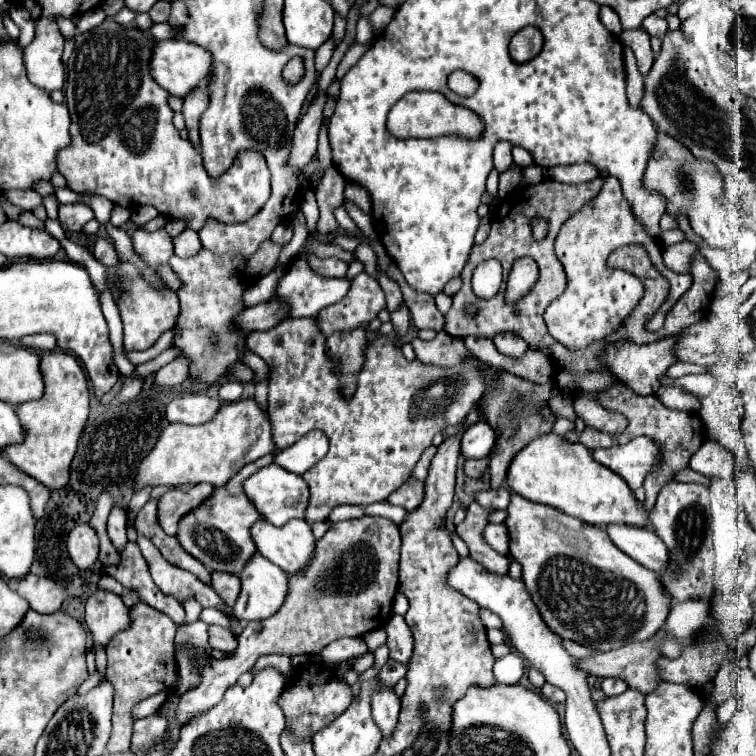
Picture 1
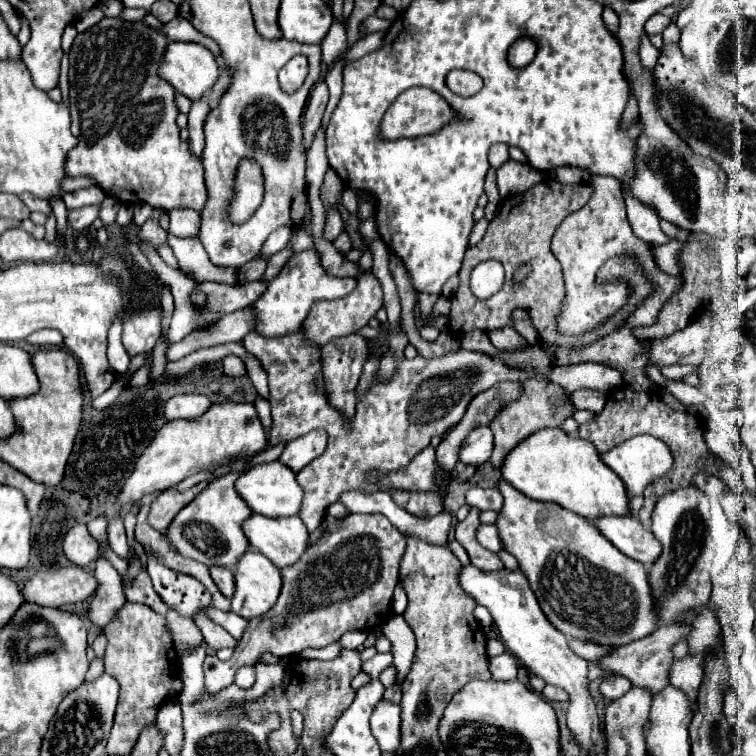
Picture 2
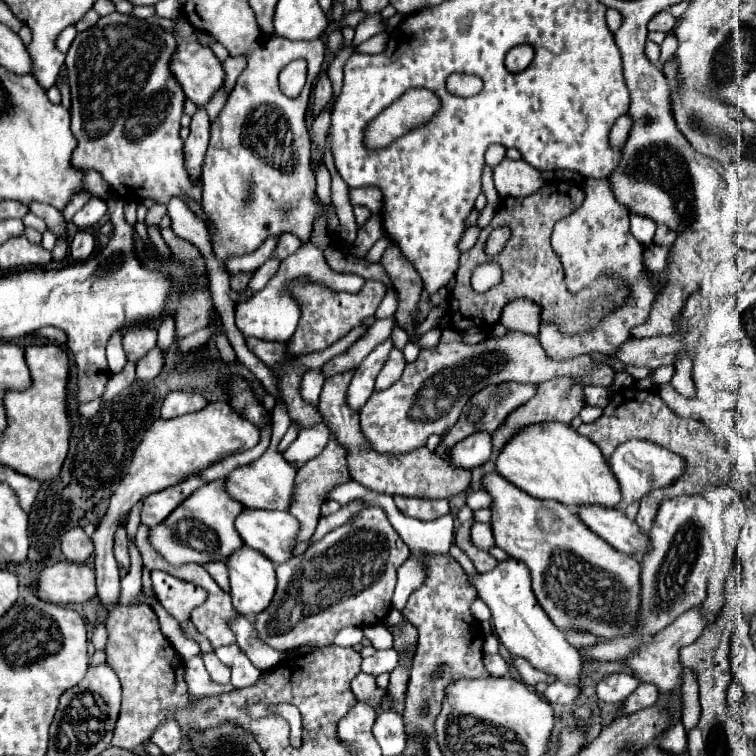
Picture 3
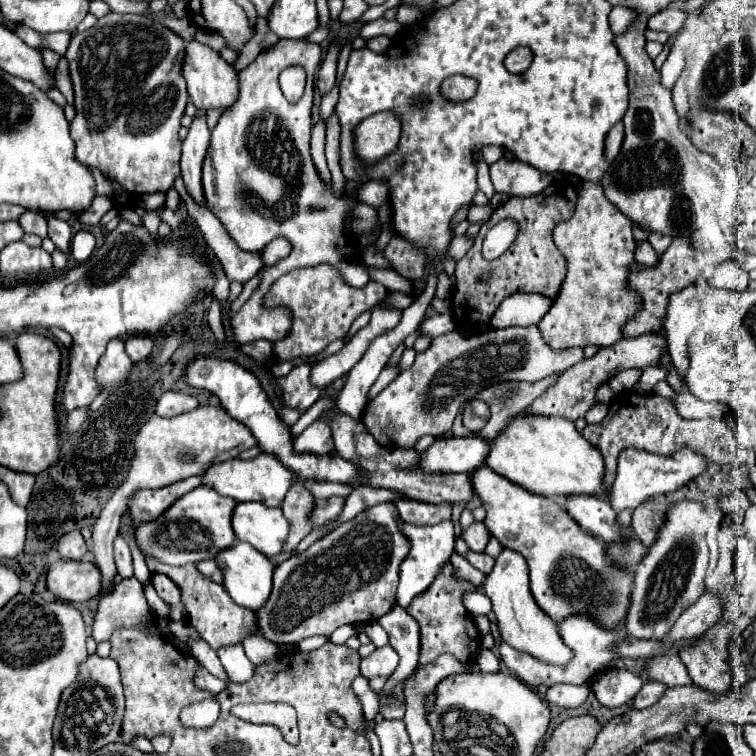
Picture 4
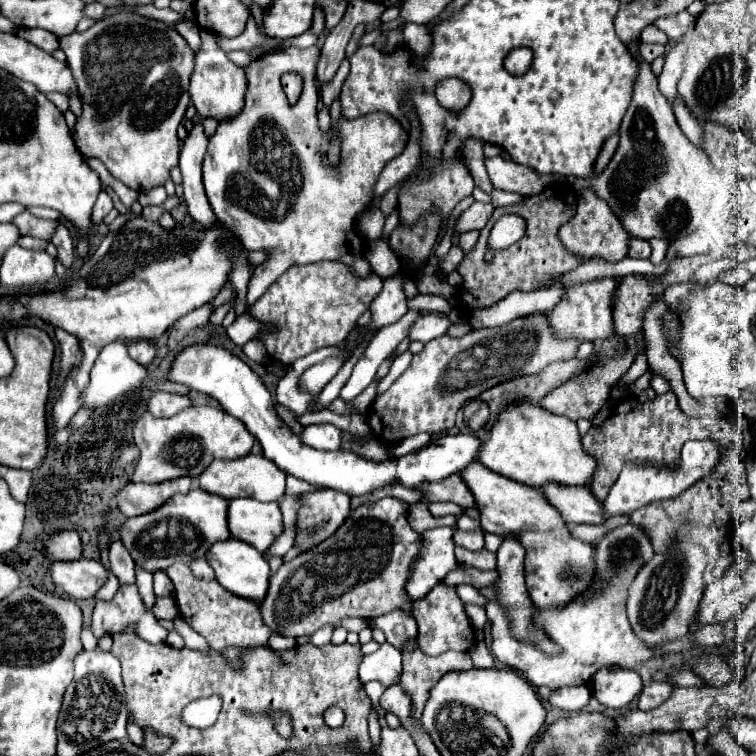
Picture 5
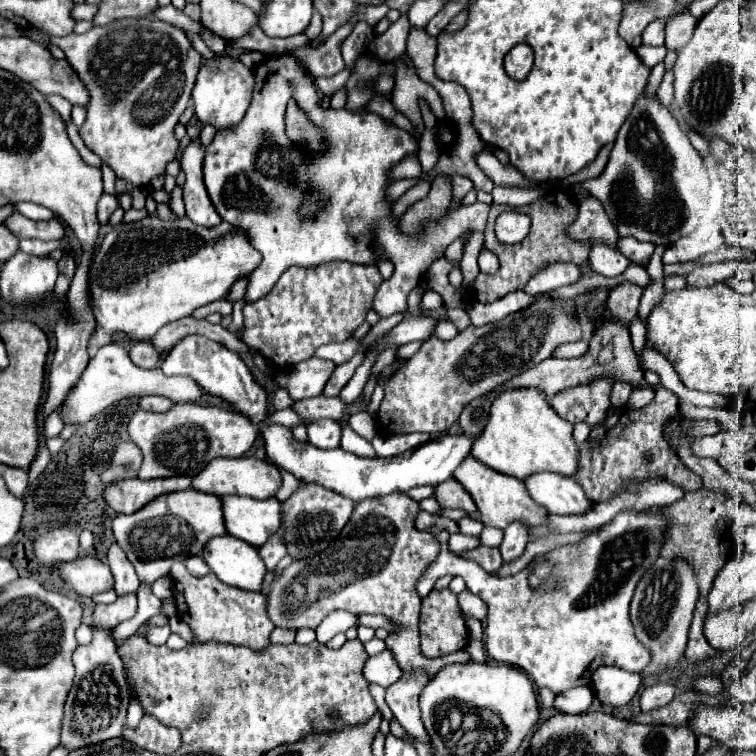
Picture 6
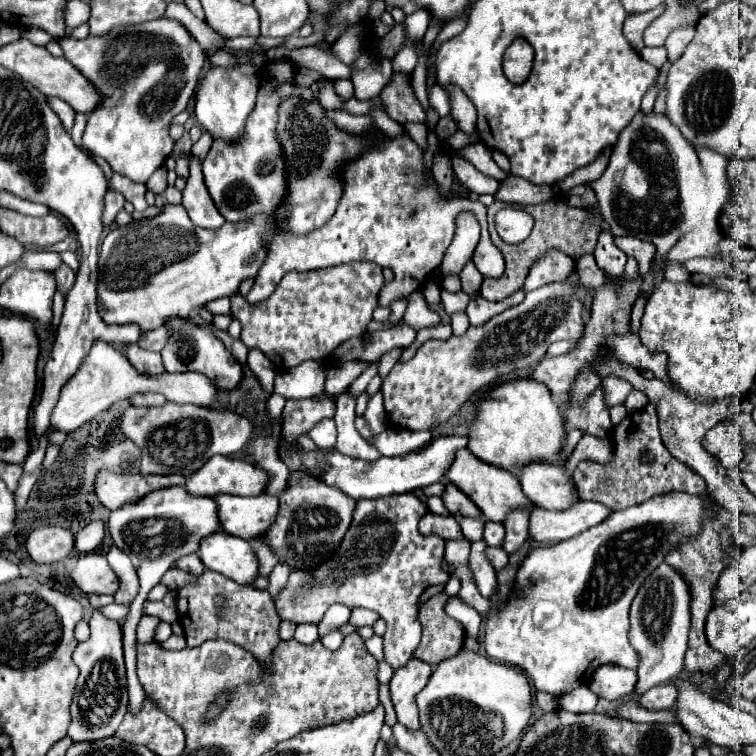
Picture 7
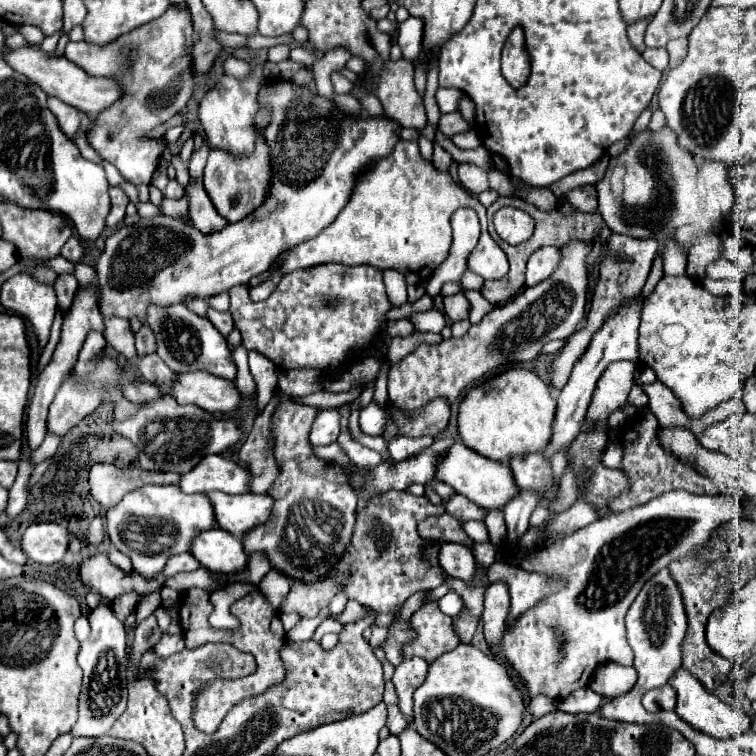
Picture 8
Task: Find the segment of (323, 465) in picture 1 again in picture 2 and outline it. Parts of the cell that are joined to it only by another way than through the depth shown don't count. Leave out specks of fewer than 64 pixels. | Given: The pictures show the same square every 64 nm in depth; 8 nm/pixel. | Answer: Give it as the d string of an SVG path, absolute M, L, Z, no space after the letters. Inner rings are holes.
M302 328L276 338L250 332L242 344L264 364L268 372L272 408L270 444L288 443L314 428L324 428L328 432L324 453L296 475L298 484L304 488L304 504L298 516L310 532L320 526L328 506L338 502L344 492L360 490L364 494L374 494L384 490L378 482L368 480L368 472L374 470L378 476L386 476L390 472L404 470L414 460L416 452L422 452L422 448L430 444L432 436L448 432L462 420L476 394L488 390L496 382L522 382L532 378L528 372L514 370L504 366L500 360L492 360L492 356L480 356L478 352L468 350L450 352L448 356L436 360L416 356L414 360L398 362L390 380L380 380L376 376L366 396L356 402L356 414L348 422L340 410L328 404L320 348L304 338Z

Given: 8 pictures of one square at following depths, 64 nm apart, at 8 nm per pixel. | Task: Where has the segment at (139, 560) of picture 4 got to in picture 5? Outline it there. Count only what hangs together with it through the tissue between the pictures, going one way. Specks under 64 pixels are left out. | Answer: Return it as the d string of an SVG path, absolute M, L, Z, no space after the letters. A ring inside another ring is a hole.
M136 564L136 584L138 584L138 590L140 590L140 596L144 600L144 604L148 608L152 608L152 602L154 602L154 590L152 590L152 574L148 574L148 570L140 568Z

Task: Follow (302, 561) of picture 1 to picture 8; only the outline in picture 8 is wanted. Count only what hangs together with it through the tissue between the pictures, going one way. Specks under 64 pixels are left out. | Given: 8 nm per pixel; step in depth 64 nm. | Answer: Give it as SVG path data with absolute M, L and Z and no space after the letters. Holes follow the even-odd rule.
M210 492L208 498L212 500L216 512L216 524L234 536L244 536L258 524L264 524L274 506L274 500L268 494L252 492L238 496Z

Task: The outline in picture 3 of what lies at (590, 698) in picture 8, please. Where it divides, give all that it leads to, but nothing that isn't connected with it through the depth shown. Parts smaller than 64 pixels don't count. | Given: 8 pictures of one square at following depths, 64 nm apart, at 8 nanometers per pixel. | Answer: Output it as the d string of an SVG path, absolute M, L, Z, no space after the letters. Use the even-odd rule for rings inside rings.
M554 682L554 684L550 684L550 686L546 688L544 696L546 696L546 700L548 700L550 704L554 704L554 702L558 702L558 704L572 704L580 693L580 688L579 692L576 692L576 688L570 688L568 684Z

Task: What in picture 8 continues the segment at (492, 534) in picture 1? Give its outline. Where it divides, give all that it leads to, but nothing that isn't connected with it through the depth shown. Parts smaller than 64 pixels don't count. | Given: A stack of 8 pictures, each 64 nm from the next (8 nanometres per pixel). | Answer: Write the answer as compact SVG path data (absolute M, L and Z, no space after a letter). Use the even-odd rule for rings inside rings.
M442 542L440 546L440 566L446 570L448 576L458 578L466 584L474 582L476 576L476 562L472 564L472 552L466 544L456 542Z

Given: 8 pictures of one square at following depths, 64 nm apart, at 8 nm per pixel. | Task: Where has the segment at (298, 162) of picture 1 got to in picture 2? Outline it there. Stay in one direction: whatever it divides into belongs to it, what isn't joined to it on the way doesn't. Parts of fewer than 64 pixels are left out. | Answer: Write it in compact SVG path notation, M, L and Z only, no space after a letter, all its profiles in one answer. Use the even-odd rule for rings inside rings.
M320 80L312 94L310 94L310 100L308 100L308 106L306 106L306 112L304 112L304 120L302 120L302 146L304 146L304 152L310 150L312 146L312 140L320 128L320 122L322 122L322 114L326 110L326 104L328 104L328 88L326 88L326 82Z

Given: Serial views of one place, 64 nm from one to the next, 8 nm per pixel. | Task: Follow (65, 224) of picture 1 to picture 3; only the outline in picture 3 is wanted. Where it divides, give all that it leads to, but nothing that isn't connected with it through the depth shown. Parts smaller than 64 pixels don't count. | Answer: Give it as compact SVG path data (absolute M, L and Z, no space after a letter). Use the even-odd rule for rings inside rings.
M94 198L94 200L90 200L80 212L74 214L72 222L74 222L80 230L84 230L84 228L94 226L104 214L106 214L106 202L100 200L100 198Z

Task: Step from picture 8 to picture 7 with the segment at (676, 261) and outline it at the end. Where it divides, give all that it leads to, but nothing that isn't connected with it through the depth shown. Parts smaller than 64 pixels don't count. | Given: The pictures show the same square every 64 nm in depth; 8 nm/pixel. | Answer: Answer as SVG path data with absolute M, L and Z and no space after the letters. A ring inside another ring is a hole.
M668 262L666 264L666 280L670 282L686 282L690 274L682 268L682 262Z

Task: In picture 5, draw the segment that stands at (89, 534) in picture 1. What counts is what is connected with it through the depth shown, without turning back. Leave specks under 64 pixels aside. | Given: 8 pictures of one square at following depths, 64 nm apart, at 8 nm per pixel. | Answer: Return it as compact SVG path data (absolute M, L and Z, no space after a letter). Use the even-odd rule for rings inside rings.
M76 530L58 532L46 546L56 560L76 560L82 556L82 540Z

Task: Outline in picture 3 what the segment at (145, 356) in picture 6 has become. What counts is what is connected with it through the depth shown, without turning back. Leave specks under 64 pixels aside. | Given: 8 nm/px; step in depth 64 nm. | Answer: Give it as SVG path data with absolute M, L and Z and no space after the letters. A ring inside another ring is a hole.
M144 322L126 328L122 336L122 344L128 360L132 362L140 360L148 350L156 346L156 326L152 322Z

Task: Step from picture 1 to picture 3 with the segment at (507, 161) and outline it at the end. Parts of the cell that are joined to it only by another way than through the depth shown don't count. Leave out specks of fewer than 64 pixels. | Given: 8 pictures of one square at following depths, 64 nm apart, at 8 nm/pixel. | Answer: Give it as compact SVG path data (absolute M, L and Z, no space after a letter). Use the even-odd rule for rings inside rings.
M492 144L488 150L486 150L486 164L488 166L496 166L496 164L500 164L502 160L506 158L506 148L502 146L502 144Z

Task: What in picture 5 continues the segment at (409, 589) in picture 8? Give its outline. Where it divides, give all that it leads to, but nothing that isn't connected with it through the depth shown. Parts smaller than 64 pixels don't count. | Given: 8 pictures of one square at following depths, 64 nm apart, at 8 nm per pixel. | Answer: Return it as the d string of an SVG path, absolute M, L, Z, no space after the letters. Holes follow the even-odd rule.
M382 498L378 502L368 502L358 506L356 512L322 544L302 552L290 562L284 562L276 574L272 574L272 584L268 596L264 600L264 608L260 604L262 620L272 630L272 634L300 638L310 636L322 626L336 626L342 618L374 618L388 614L392 610L406 610L410 614L410 604L404 584L410 574L410 564L420 548L420 534L414 532L406 520L408 504L396 498ZM416 642L406 644L404 654L404 672L400 676L400 688L410 696L412 702L412 718L420 724L420 716L424 710L424 704L428 700L430 688L452 670L472 670L472 660L468 654L447 651L436 657L424 656Z

